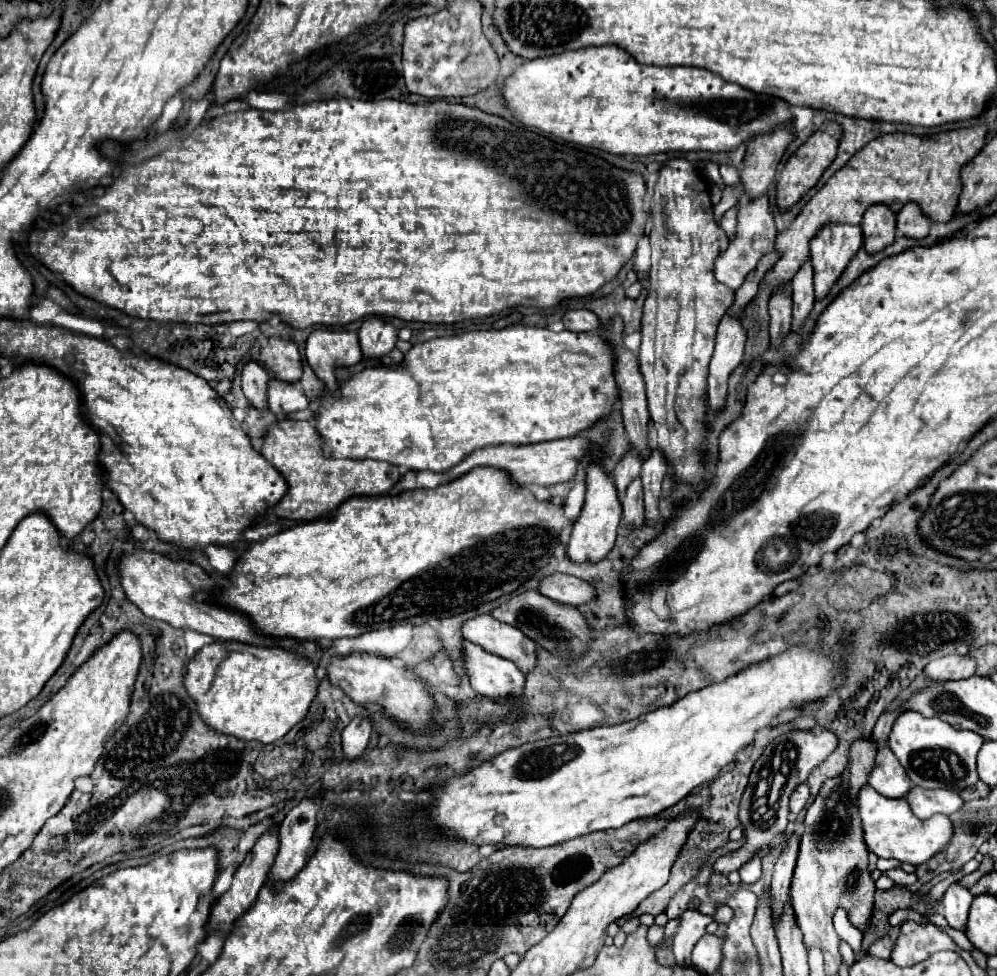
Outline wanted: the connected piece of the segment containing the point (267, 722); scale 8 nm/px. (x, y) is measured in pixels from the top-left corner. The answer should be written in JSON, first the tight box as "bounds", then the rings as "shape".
{"bounds":[184,642,316,744],"shape":[[[212,642],[196,652],[184,674],[184,688],[190,692],[198,714],[202,716],[208,728],[214,728],[220,734],[236,736],[242,740],[256,740],[262,744],[272,744],[274,740],[282,738],[294,724],[298,724],[316,694],[316,666],[302,656],[286,652],[282,648],[258,648],[240,642]]]}

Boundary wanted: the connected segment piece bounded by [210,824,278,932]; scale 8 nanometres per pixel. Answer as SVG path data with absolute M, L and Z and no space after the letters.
M270 826L270 830L266 830L254 844L254 848L246 854L246 860L238 866L232 886L226 894L222 894L222 898L218 898L218 902L212 908L212 916L210 916L210 924L214 924L216 928L224 928L226 932L230 932L232 924L236 922L238 916L242 916L256 900L260 886L266 882L268 872L270 872L270 864L274 864L274 852L278 852L278 826Z

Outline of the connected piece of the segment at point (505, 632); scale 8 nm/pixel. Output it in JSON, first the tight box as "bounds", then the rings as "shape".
{"bounds":[462,614,536,674],"shape":[[[490,614],[468,620],[462,634],[466,640],[486,648],[486,652],[494,652],[496,656],[514,662],[524,674],[530,672],[530,668],[536,668],[536,644],[518,632],[518,628],[502,624]]]}

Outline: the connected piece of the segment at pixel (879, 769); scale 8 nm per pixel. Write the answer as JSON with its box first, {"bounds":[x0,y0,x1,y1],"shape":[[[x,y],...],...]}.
{"bounds":[868,746,912,798],"shape":[[[888,746],[878,750],[876,766],[868,778],[870,786],[886,798],[904,798],[906,792],[912,788],[906,770],[894,760],[894,752]]]}

